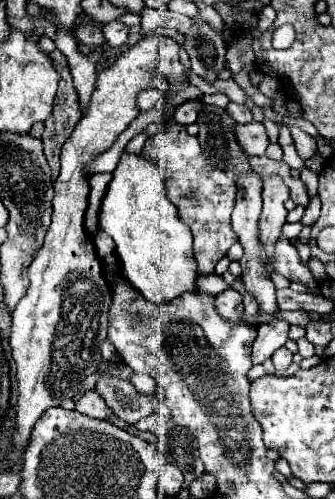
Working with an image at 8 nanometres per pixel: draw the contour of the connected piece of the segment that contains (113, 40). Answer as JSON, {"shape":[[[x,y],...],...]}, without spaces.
{"shape":[[[114,20],[114,22],[108,22],[104,26],[104,38],[108,42],[110,48],[116,48],[116,46],[122,46],[126,40],[128,40],[128,26],[124,26],[122,22]]]}

